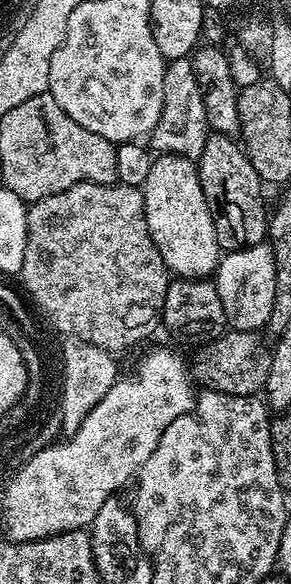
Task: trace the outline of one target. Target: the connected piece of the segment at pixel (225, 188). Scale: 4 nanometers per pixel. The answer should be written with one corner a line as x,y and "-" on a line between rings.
211,132
205,140
205,148
201,148
197,165
201,192
205,192
213,216
220,251
244,250
246,246
260,245
268,237
269,210
263,207
264,183
257,176
247,151
234,137

